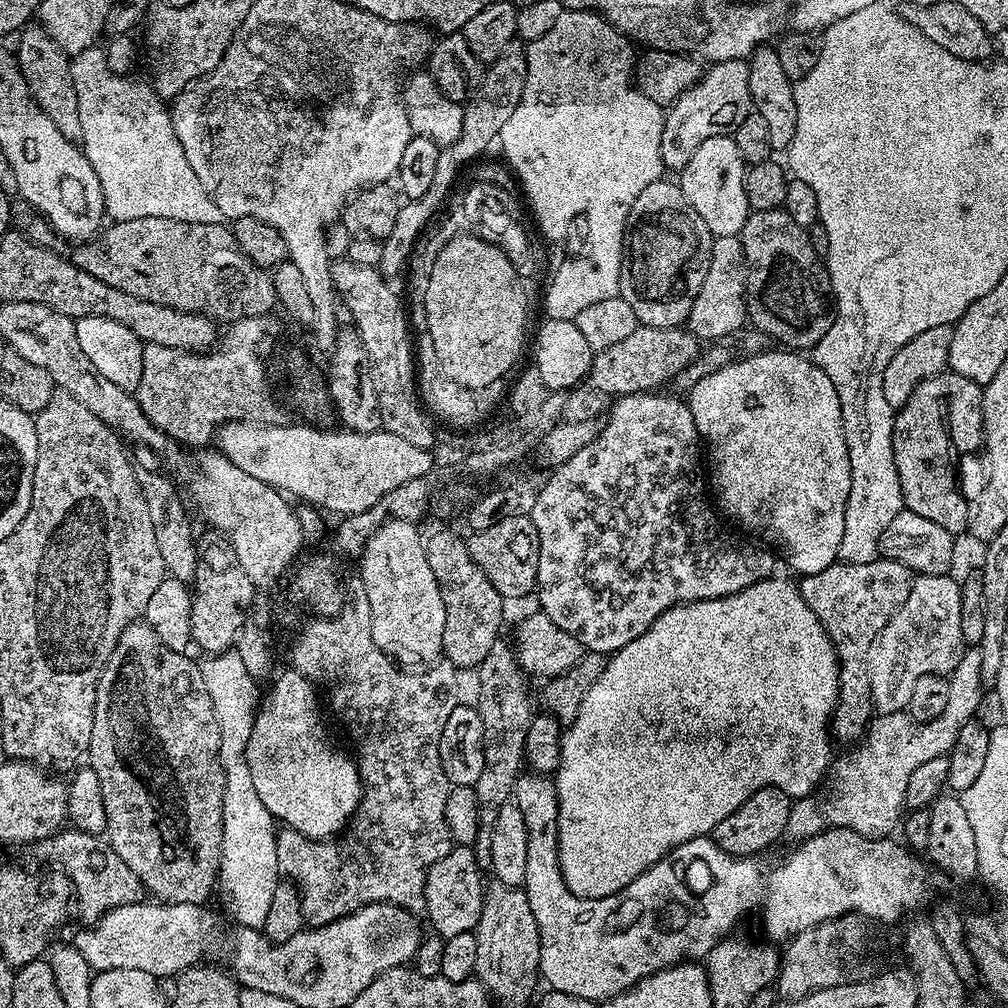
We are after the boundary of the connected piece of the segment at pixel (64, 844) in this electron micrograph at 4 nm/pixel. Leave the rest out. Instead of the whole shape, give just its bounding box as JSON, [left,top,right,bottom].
[43,830,146,926]

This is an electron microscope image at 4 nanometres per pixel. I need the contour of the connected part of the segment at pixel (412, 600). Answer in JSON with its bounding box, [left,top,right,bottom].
[358,520,446,666]

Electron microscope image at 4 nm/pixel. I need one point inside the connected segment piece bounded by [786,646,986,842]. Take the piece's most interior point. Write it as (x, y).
(864, 791)

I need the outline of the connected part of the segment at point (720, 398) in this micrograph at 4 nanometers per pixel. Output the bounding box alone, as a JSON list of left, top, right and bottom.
[686,350,850,577]

